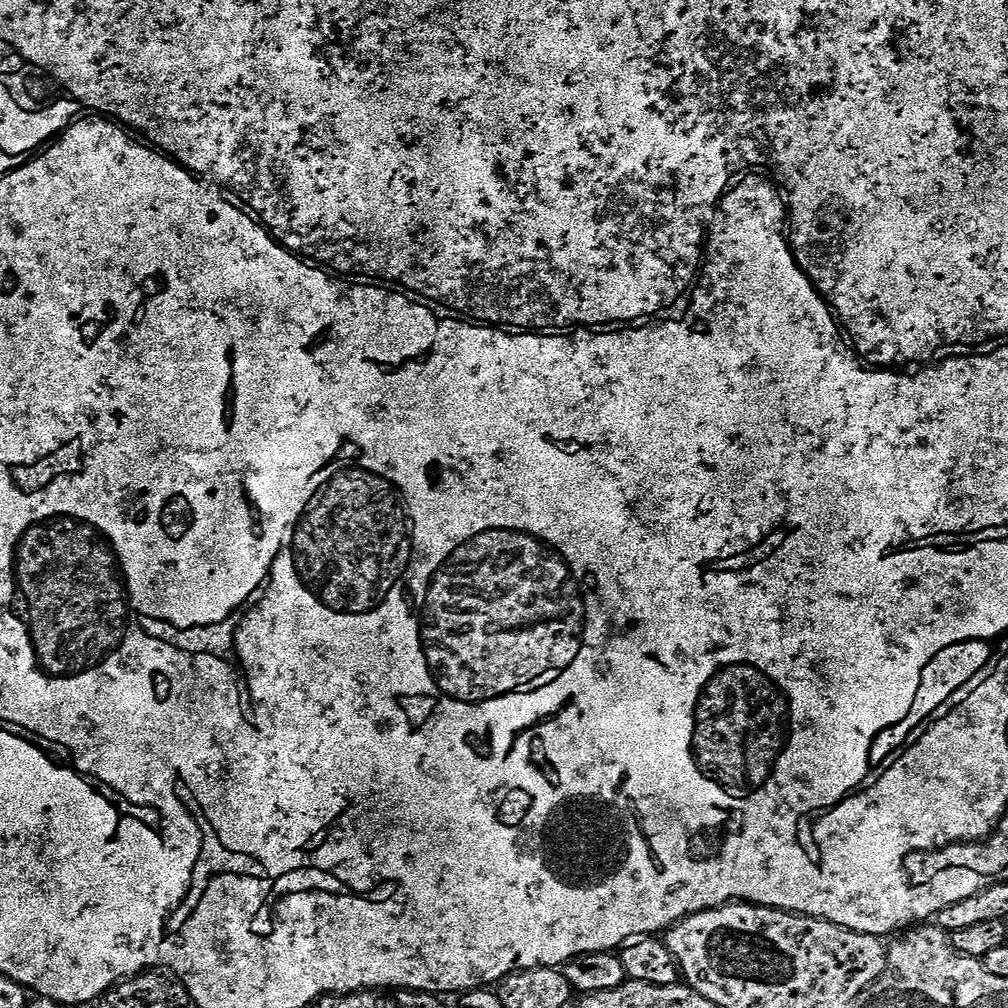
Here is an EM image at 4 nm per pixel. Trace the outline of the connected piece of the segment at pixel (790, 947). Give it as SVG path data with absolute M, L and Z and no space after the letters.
M729 902L721 904L719 908L708 908L704 912L696 912L693 916L685 916L684 919L679 920L673 924L671 928L663 933L662 941L664 946L668 948L676 962L676 967L682 973L683 979L686 981L687 987L692 988L698 994L705 996L706 994L706 980L696 978L694 976L694 962L698 958L702 958L706 954L706 942L710 938L710 926L718 928L720 922L728 922L732 924L732 928L742 928L742 930L760 930L766 938L770 938L774 944L778 944L780 948L788 950L790 954L798 954L798 940L800 940L800 932L808 932L806 940L806 958L818 958L816 950L812 946L832 946L834 950L838 950L838 942L847 942L846 934L842 934L844 929L834 922L829 920L822 920L819 916L801 916L799 912L783 912L781 908L767 908L761 904L750 904L747 902Z

